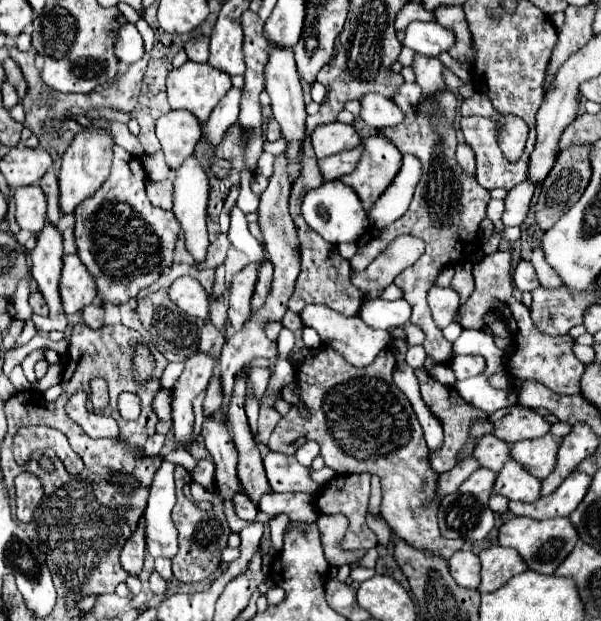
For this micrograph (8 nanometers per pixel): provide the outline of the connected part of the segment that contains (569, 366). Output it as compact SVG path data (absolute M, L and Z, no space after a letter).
M499 249L491 255L485 255L479 263L473 265L475 291L471 293L467 303L463 303L463 307L457 313L459 325L463 329L481 329L487 323L485 315L489 315L489 311L499 315L505 321L511 333L511 339L515 341L515 351L509 361L511 381L535 379L557 395L581 393L581 375L585 371L585 365L573 353L575 339L573 337L541 337L541 333L535 329L531 321L531 315L527 313L527 307L521 301L517 301L513 295L515 285L511 277L511 259L513 259L511 251Z

